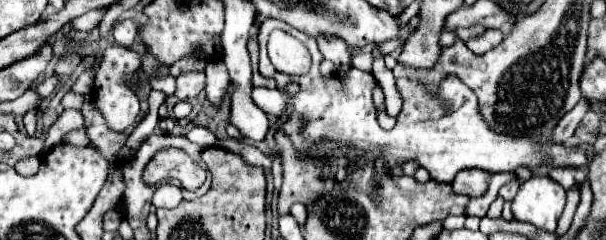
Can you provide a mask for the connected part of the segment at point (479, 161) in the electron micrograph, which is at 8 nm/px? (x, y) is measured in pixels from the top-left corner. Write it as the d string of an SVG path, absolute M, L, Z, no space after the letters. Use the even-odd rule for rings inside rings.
M266 18L260 24L260 58L268 58L266 54L266 42L272 30L284 30L290 32L292 36L296 36L302 42L310 42L310 52L312 52L312 68L306 76L284 76L284 74L276 74L276 88L288 98L286 104L286 116L282 118L280 130L274 132L274 140L278 144L278 154L282 160L282 170L284 170L284 180L282 180L282 188L278 192L278 216L290 214L290 206L300 202L304 204L308 210L316 204L316 200L322 194L322 184L324 184L324 176L320 174L322 168L316 166L316 158L322 158L326 162L328 152L336 150L340 146L354 146L358 150L356 160L354 160L354 168L346 168L346 188L356 188L362 194L368 194L372 198L378 196L380 186L376 184L380 180L380 176L384 178L386 174L392 174L394 166L402 166L408 160L416 160L422 168L426 168L430 172L430 176L436 182L452 182L458 170L464 168L480 168L486 172L514 172L518 166L528 166L532 170L532 174L544 174L546 172L546 164L554 164L554 166L584 166L586 164L586 152L582 148L564 148L564 146L556 146L552 142L548 142L546 138L536 138L536 140L516 140L510 136L500 136L496 132L492 132L488 126L484 126L482 116L478 114L478 100L476 94L464 86L464 82L460 82L454 74L448 74L446 78L440 80L438 90L430 92L426 88L424 82L420 80L410 80L410 78L400 78L396 80L396 88L404 100L402 112L398 114L398 122L392 130L382 130L376 122L376 114L374 114L374 102L372 102L372 92L378 86L378 82L372 78L370 72L360 72L358 68L350 68L346 72L344 78L324 78L320 74L320 62L322 62L322 54L318 50L318 44L312 36L292 28L290 24L276 20L276 18ZM288 84L298 84L298 94L288 94Z

